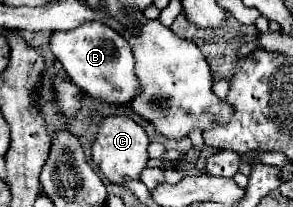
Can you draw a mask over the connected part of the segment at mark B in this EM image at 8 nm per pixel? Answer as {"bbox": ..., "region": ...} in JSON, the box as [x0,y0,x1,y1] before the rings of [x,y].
{"bbox":[49,21,139,107],"region":[[[89,21],[83,23],[79,29],[71,31],[55,31],[49,39],[51,53],[61,61],[63,69],[71,77],[71,81],[81,87],[87,95],[115,105],[125,107],[129,105],[131,97],[139,93],[137,77],[135,77],[135,61],[131,53],[131,45],[127,45],[125,37],[113,31],[111,27],[103,25],[101,21]]]}

